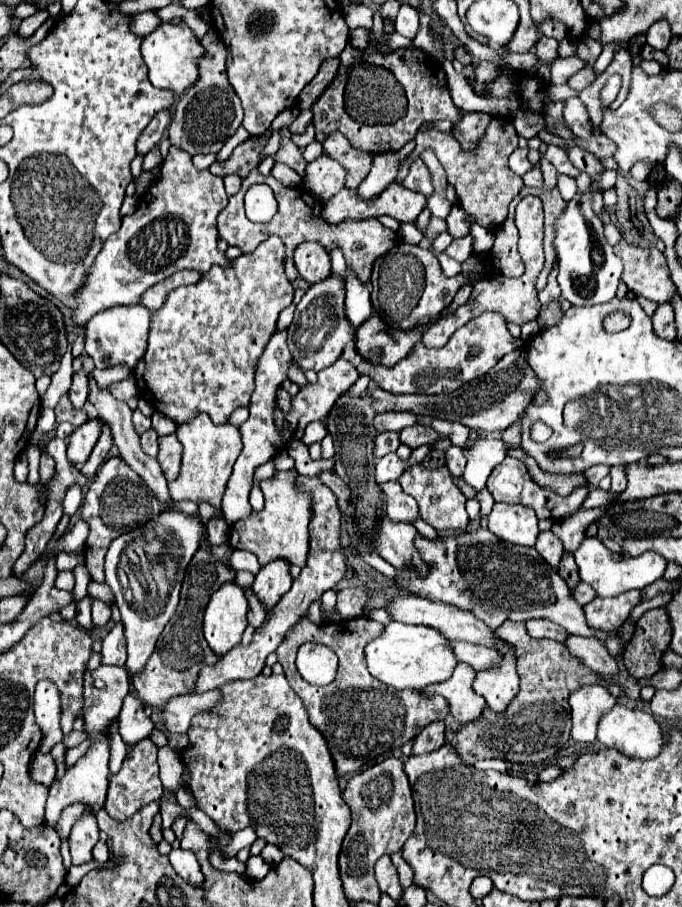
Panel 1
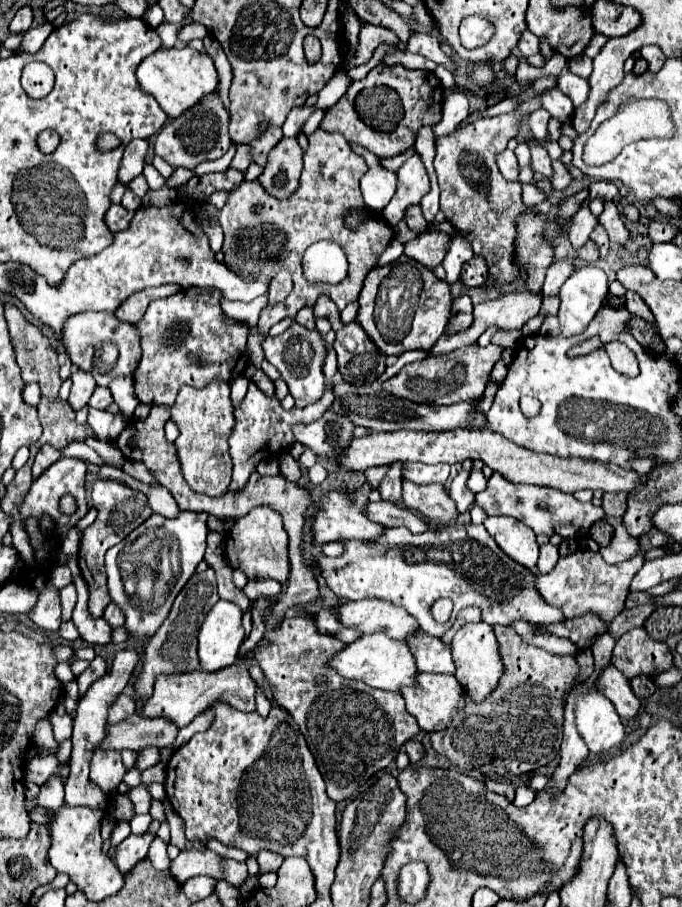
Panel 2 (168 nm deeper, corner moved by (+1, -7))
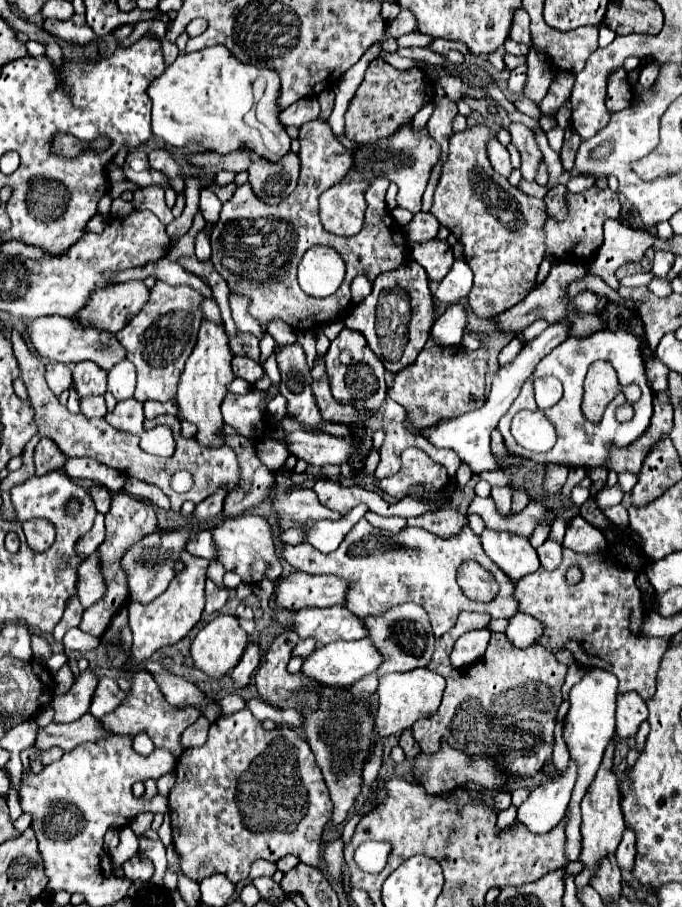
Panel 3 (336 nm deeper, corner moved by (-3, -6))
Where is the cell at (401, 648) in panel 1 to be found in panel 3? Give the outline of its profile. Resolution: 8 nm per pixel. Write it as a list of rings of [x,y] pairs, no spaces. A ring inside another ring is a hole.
[[[358,639],[358,641],[334,641],[322,647],[316,647],[302,665],[304,675],[314,677],[320,683],[326,685],[340,685],[340,687],[348,687],[356,681],[360,681],[362,677],[374,673],[380,665],[384,663],[384,655],[376,649],[376,645],[370,639]]]

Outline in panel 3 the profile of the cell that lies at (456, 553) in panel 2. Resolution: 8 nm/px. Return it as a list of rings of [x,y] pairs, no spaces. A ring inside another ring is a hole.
[[[360,519],[344,537],[340,547],[328,555],[320,553],[310,543],[300,543],[294,547],[286,545],[282,557],[298,571],[310,575],[328,573],[344,579],[348,583],[346,607],[354,611],[354,615],[358,617],[378,617],[384,615],[390,607],[410,601],[426,607],[436,637],[442,637],[446,631],[454,627],[460,611],[488,613],[492,619],[510,619],[518,613],[518,601],[514,599],[516,583],[510,581],[508,575],[494,561],[488,559],[488,555],[482,549],[480,535],[476,535],[468,525],[462,527],[462,533],[442,539],[422,527],[404,527],[398,533],[390,533],[384,529],[374,529],[366,519]],[[470,559],[480,563],[486,571],[490,571],[496,583],[500,585],[498,595],[488,603],[468,599],[458,585],[458,567]]]

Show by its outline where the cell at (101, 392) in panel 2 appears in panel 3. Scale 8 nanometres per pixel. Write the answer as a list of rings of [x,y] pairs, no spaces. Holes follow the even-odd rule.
[[[84,397],[80,399],[80,409],[86,417],[104,417],[106,415],[106,403],[104,397]]]

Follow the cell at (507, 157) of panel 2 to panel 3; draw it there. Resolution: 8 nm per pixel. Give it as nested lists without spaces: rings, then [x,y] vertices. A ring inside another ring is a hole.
[[[490,139],[488,143],[488,155],[490,155],[490,161],[494,165],[494,169],[508,177],[512,173],[512,165],[510,165],[510,155],[508,155],[508,149],[498,141],[498,139]]]

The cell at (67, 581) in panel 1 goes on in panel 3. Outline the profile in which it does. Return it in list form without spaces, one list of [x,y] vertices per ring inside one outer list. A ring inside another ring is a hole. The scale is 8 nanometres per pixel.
[[[72,595],[72,597],[68,599],[66,611],[64,611],[64,615],[62,615],[60,623],[54,627],[54,639],[56,639],[56,641],[60,641],[68,629],[78,627],[80,619],[82,619],[82,613],[84,613],[84,607],[80,605],[78,597],[76,597],[76,595]]]

